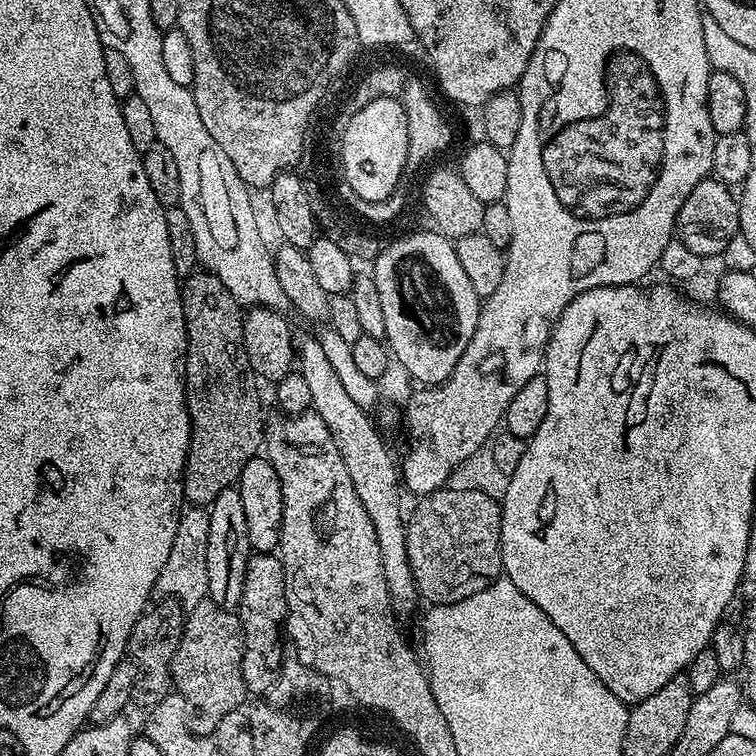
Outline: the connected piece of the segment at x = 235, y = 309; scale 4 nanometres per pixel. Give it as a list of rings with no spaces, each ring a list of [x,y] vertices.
[[[197,270],[183,281],[180,297],[188,335],[184,359],[184,401],[188,404],[192,427],[188,457],[184,463],[184,498],[192,506],[210,506],[222,490],[233,487],[239,481],[242,466],[246,466],[246,462],[253,460],[261,451],[266,419],[260,413],[260,392],[256,389],[257,381],[242,342],[242,306],[234,294],[230,294],[230,290],[226,290],[226,286],[222,286],[220,279],[211,272]]]

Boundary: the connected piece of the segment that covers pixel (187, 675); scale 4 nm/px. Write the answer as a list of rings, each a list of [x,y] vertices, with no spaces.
[[[205,598],[198,602],[185,615],[184,632],[180,636],[180,645],[170,665],[170,684],[180,697],[188,703],[186,717],[189,731],[196,736],[210,735],[226,714],[241,707],[246,689],[242,678],[242,654],[244,653],[244,631],[239,615],[235,611],[218,606],[213,600]]]

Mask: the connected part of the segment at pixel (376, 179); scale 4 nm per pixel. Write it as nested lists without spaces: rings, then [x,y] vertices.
[[[374,98],[362,110],[358,110],[349,120],[340,140],[341,170],[343,172],[343,183],[353,197],[364,203],[382,203],[393,199],[396,187],[400,184],[404,172],[408,168],[408,135],[406,134],[406,110],[403,103],[397,98]]]

